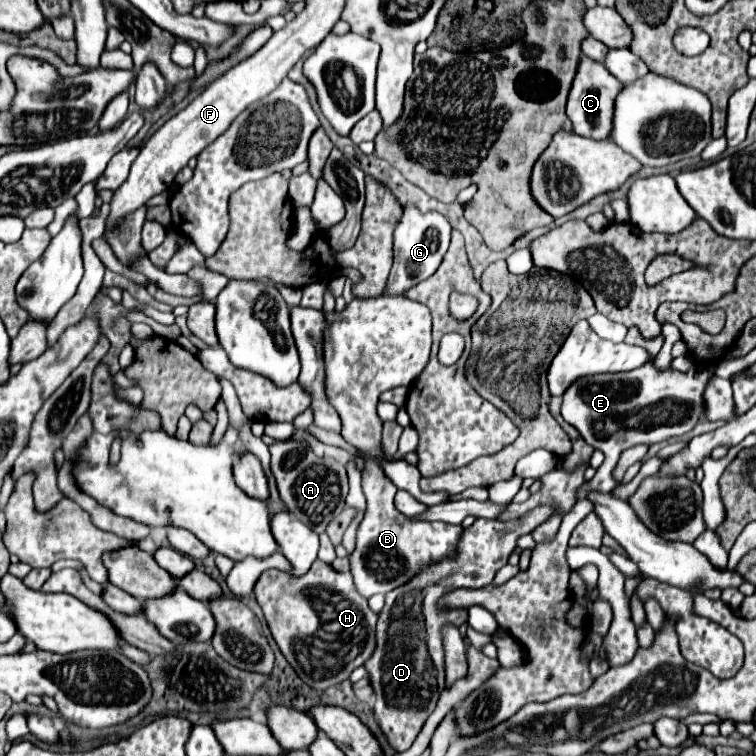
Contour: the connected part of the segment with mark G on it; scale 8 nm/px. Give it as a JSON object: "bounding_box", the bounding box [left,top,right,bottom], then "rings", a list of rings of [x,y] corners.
{"bounding_box":[384,204,450,296],"rings":[[[402,204],[402,218],[394,230],[394,266],[384,296],[402,296],[406,290],[432,276],[448,250],[450,230],[448,220],[440,212],[430,210],[422,214],[414,204]]]}

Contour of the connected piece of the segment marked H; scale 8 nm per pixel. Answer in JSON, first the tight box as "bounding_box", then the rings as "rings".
{"bounding_box":[254,560,378,690],"rings":[[[316,560],[304,578],[292,578],[286,572],[272,568],[260,574],[254,586],[254,596],[264,612],[264,618],[280,652],[310,688],[326,690],[344,682],[352,670],[362,666],[372,656],[378,614],[368,608],[366,598],[354,588],[350,572],[336,572],[330,564],[324,564],[322,560]]]}

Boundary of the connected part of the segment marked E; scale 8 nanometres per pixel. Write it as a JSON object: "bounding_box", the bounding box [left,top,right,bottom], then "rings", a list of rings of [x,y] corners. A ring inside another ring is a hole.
{"bounding_box":[562,364,714,492],"rings":[[[712,364],[702,366],[692,366],[688,372],[658,372],[654,366],[640,366],[632,372],[618,372],[618,374],[592,374],[574,380],[568,390],[562,396],[562,418],[572,424],[580,436],[596,450],[604,452],[604,462],[596,470],[596,476],[592,478],[592,490],[604,490],[612,492],[618,482],[614,480],[612,472],[618,464],[620,454],[636,444],[656,444],[672,436],[682,436],[688,430],[696,426],[696,422],[702,420],[704,416],[704,406],[702,406],[702,392],[706,386],[708,376],[714,372]]]}

